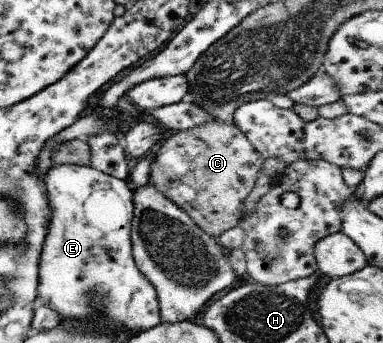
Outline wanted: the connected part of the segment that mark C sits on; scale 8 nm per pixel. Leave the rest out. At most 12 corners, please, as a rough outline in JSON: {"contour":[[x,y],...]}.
{"contour":[[236,125],[166,135],[150,184],[218,238],[265,159]]}

